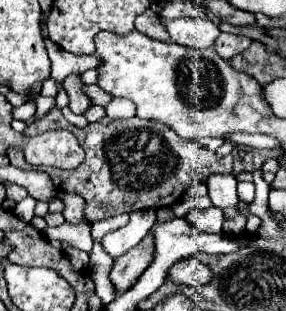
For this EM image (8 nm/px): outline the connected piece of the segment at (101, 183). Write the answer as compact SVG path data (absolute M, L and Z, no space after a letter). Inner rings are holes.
M54 106L48 114L34 120L24 130L24 134L36 136L52 128L72 130L74 136L84 144L86 160L74 170L44 168L44 172L48 172L58 190L80 194L86 200L86 218L92 224L122 212L172 206L186 194L192 184L204 182L212 172L232 172L232 156L218 160L216 154L208 148L202 148L194 140L180 138L172 128L156 120L144 120L138 116L116 120L104 116L100 122L88 124L80 130L70 126L62 116L62 110ZM90 132L100 132L100 140L96 144L90 144Z

